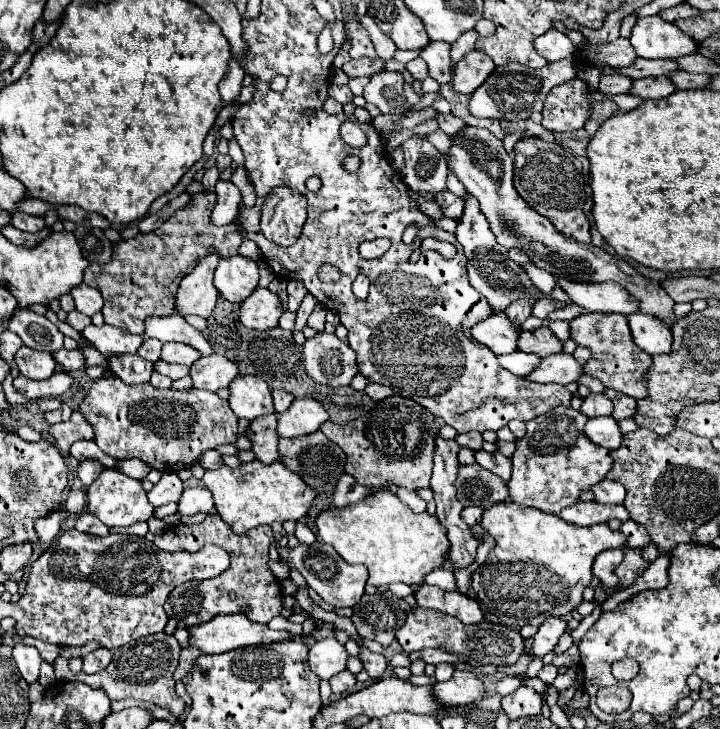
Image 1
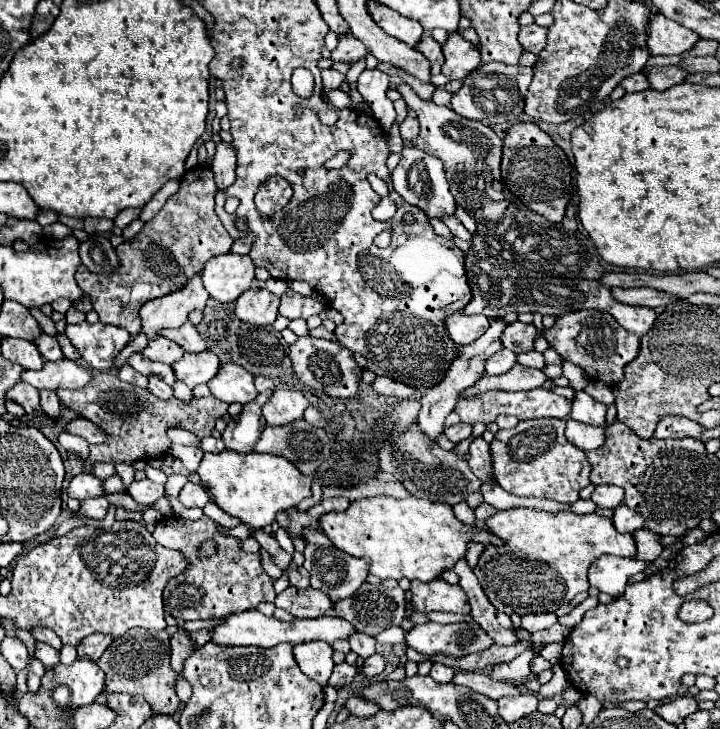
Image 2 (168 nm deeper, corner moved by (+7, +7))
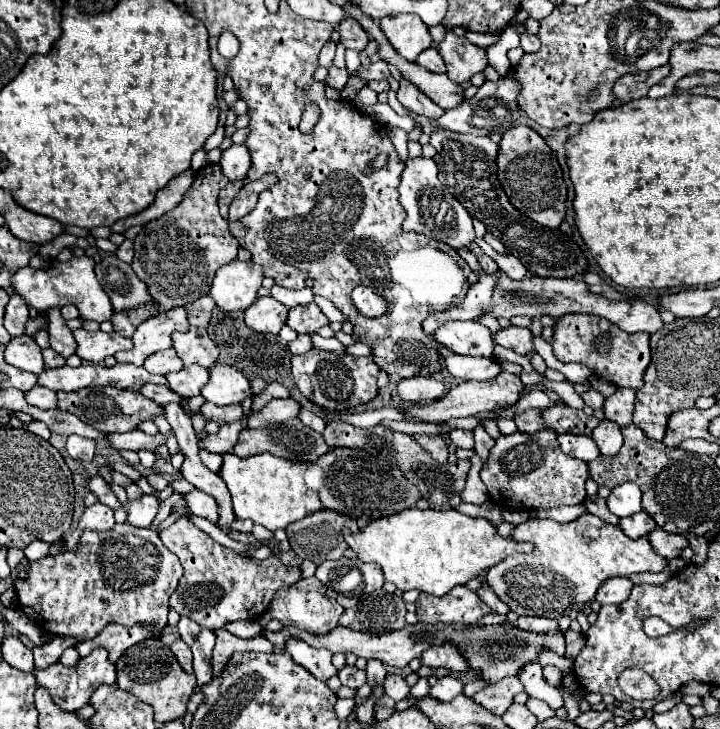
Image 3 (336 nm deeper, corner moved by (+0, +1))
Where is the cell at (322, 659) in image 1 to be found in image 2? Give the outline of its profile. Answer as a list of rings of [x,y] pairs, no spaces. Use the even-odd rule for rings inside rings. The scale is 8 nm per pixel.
[[[308,641],[302,645],[294,645],[294,657],[306,675],[310,675],[322,687],[326,687],[328,677],[334,667],[330,643],[326,643],[326,641],[312,641],[310,643]]]

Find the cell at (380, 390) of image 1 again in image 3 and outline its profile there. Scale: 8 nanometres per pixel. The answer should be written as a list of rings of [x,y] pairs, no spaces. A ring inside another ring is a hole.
[[[413,377],[413,379],[401,381],[397,391],[405,401],[425,403],[425,401],[435,401],[437,397],[443,397],[445,385],[433,377]]]

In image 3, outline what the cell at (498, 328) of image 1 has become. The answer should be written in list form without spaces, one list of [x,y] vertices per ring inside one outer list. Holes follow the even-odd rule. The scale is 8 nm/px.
[[[449,321],[441,329],[437,329],[433,337],[439,345],[447,347],[457,355],[491,357],[493,353],[491,331],[477,321]]]

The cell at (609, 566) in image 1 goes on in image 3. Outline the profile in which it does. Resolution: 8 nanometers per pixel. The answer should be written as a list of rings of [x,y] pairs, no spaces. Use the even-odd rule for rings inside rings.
[[[621,577],[609,579],[609,581],[605,581],[605,583],[599,587],[599,591],[597,591],[597,595],[595,595],[595,601],[597,601],[599,605],[619,605],[621,601],[625,601],[625,599],[629,597],[631,587],[633,587],[633,585],[631,585],[629,579],[621,579]]]

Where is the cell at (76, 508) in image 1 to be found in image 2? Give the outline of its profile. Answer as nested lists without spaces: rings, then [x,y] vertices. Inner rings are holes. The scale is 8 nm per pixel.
[[[90,473],[76,475],[68,485],[68,497],[74,497],[78,501],[84,501],[88,497],[98,497],[98,495],[104,495],[102,481],[92,477]]]

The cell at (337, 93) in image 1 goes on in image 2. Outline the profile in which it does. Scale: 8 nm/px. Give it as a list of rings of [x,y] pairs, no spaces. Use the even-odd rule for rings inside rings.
[[[336,69],[322,71],[322,85],[324,85],[324,89],[340,89],[342,81],[344,81],[344,75],[338,73]]]

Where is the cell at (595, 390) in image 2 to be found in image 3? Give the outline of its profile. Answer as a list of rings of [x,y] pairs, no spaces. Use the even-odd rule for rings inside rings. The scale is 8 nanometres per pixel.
[[[595,389],[583,393],[581,399],[583,399],[585,405],[591,407],[591,409],[603,409],[603,403],[605,403],[605,397],[603,397],[599,391],[595,391]]]

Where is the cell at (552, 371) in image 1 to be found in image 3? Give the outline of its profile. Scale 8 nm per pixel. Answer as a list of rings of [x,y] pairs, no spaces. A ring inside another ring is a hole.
[[[503,371],[501,375],[497,375],[497,379],[489,379],[489,381],[463,381],[459,385],[455,385],[441,399],[435,399],[433,403],[425,403],[425,405],[409,405],[409,407],[403,409],[403,413],[409,415],[411,419],[419,421],[419,423],[443,423],[443,421],[449,421],[453,417],[473,417],[475,413],[491,411],[497,405],[513,405],[513,403],[517,403],[523,387],[525,385],[521,383],[521,379],[517,375]]]

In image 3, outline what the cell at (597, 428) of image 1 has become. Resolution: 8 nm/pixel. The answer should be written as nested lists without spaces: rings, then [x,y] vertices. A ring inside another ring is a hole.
[[[571,433],[557,435],[557,443],[565,455],[571,455],[571,457],[581,459],[585,463],[589,463],[601,455],[599,447],[593,443],[593,439],[585,437],[585,435],[571,435]]]

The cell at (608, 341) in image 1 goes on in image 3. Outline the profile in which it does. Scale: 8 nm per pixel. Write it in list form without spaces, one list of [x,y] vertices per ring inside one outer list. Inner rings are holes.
[[[571,313],[557,319],[557,325],[553,329],[555,333],[551,347],[561,363],[583,363],[585,367],[591,369],[593,375],[599,375],[615,383],[617,387],[631,387],[631,389],[643,387],[643,375],[651,363],[647,333],[629,335],[611,321],[605,321],[603,317],[583,313]]]

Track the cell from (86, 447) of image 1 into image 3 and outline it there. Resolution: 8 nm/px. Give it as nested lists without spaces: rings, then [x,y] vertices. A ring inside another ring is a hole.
[[[69,435],[65,449],[77,461],[91,461],[95,457],[95,441],[79,435]]]

